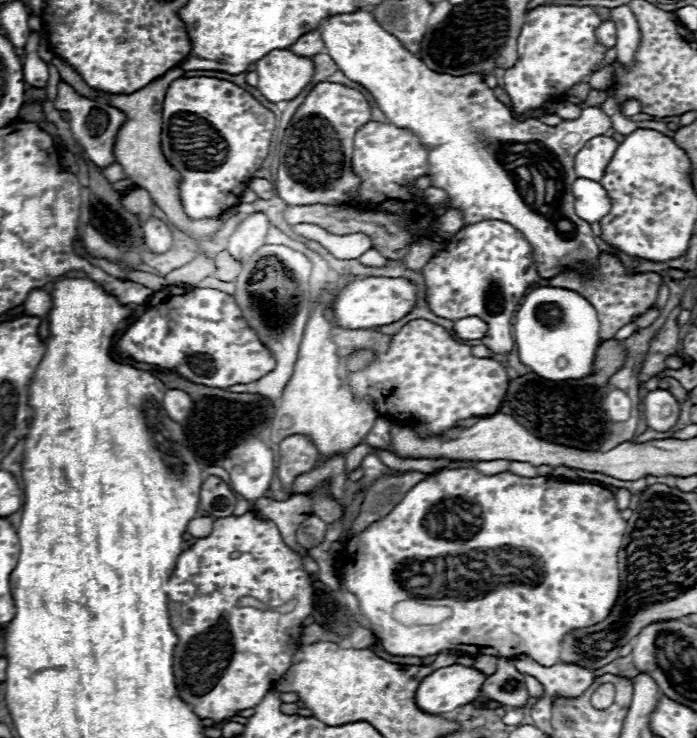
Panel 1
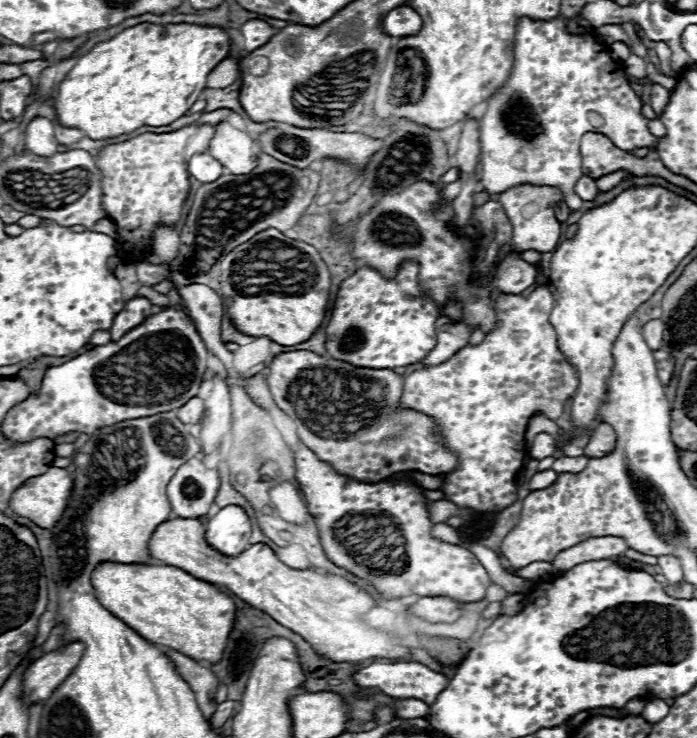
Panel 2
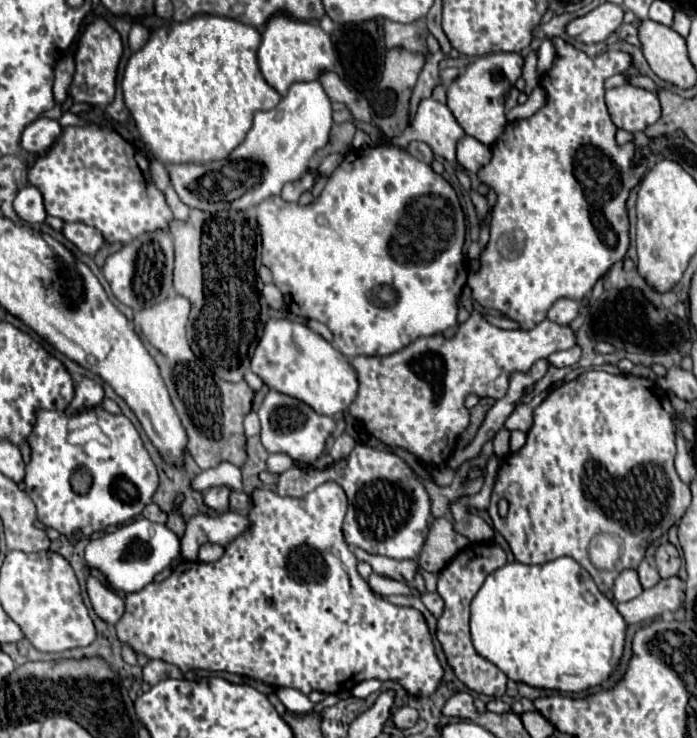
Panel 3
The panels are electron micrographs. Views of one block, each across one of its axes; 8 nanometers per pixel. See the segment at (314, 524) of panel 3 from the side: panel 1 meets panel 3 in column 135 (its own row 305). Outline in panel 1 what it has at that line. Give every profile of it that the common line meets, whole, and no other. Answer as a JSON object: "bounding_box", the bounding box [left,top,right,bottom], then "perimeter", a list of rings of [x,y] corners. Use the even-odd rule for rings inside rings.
{"bounding_box":[548,254,660,340],"perimeter":[[[600,254],[600,266],[598,266],[598,276],[594,280],[582,280],[578,274],[574,272],[566,272],[566,274],[558,274],[556,278],[548,280],[548,286],[560,286],[566,290],[574,290],[580,296],[588,298],[588,302],[592,302],[592,306],[598,312],[598,320],[600,320],[600,336],[602,340],[612,338],[624,324],[632,322],[636,316],[644,314],[658,296],[658,288],[660,288],[660,276],[654,272],[648,274],[634,274],[628,276],[624,266],[620,264],[620,260],[614,254]]]}

